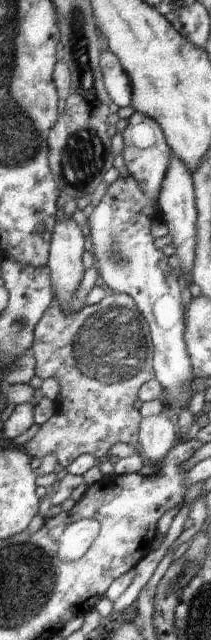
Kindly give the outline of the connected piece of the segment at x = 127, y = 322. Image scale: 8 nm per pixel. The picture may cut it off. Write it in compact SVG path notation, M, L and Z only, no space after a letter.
M108 293L99 304L94 304L92 306L86 306L80 308L79 312L74 312L68 315L63 312L61 305L57 302L55 296L53 296L52 307L47 309L47 312L43 319L40 320L40 323L35 329L35 340L31 348L28 348L28 353L35 359L35 375L42 378L56 378L60 382L60 394L58 398L54 401L55 408L54 414L50 419L40 426L40 430L36 432L36 436L32 440L28 441L25 445L25 450L30 454L30 456L43 459L45 456L54 454L58 463L67 467L67 465L75 462L79 456L83 454L91 454L94 458L97 458L99 461L106 459L107 452L110 452L110 448L114 444L126 443L134 444L134 446L139 446L138 440L138 426L140 426L140 420L142 416L140 411L134 408L134 402L138 399L138 390L144 382L152 380L155 378L154 369L152 368L152 358L154 354L154 345L153 340L150 338L150 330L147 321L144 319L142 312L136 307L134 300L126 294L123 293Z

